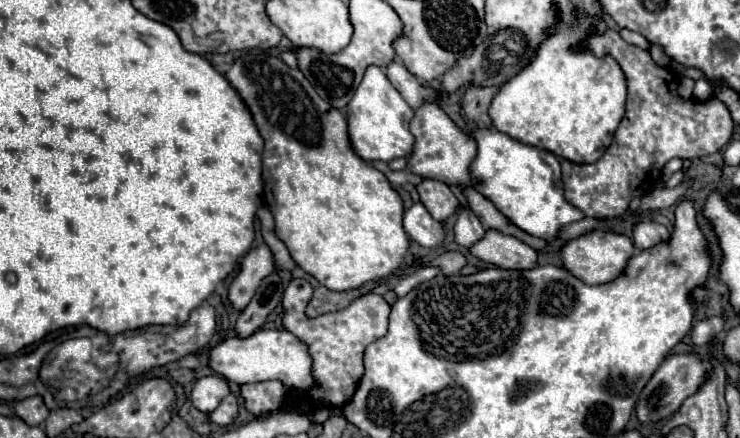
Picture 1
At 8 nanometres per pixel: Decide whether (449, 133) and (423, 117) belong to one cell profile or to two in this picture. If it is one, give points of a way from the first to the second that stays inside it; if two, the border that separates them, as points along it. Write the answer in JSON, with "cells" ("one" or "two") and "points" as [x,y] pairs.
{"cells":"one","points":[[438,121]]}

